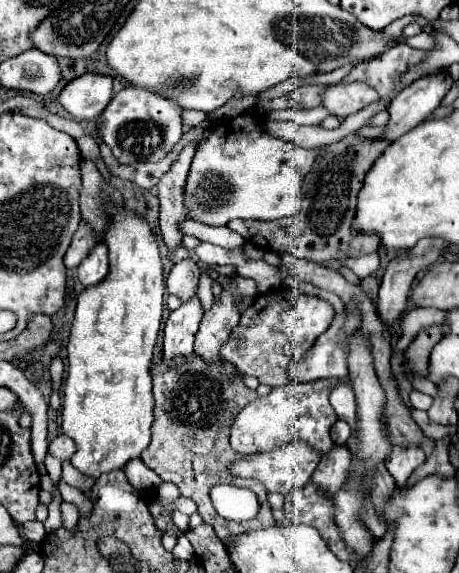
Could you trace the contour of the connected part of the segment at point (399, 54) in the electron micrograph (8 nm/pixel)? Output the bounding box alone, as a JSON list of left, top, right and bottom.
[343,43,423,97]

